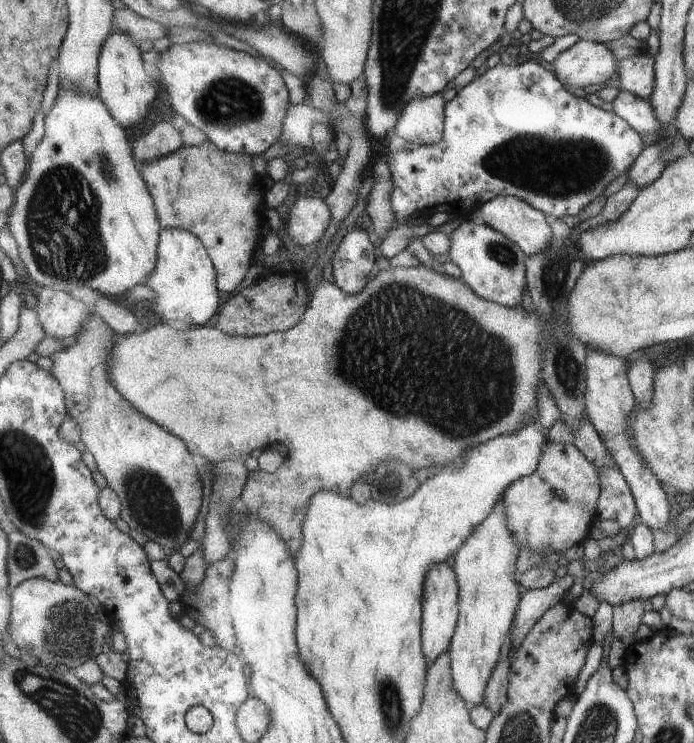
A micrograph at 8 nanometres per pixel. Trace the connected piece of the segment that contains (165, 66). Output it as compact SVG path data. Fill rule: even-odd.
M198 41L170 46L167 51L159 53L157 64L163 76L163 94L170 100L171 109L202 131L220 150L252 157L265 154L273 144L280 142L292 103L285 78L271 61L264 57L253 58L245 52L209 41Z

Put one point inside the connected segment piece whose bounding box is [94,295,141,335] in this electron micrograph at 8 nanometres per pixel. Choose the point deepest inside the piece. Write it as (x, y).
(122, 322)

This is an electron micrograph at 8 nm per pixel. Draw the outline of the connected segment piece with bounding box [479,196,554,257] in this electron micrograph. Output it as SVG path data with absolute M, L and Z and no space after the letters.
M513 196L495 198L480 206L479 216L490 228L515 242L529 257L543 253L554 242L553 230L547 224L547 216L519 198Z

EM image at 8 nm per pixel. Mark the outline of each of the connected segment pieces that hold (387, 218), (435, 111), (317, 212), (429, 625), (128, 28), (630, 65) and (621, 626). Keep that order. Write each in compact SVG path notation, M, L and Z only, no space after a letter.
M385 160L377 162L375 174L377 174L377 184L372 188L373 192L367 200L366 210L368 216L371 217L373 233L375 233L371 234L371 238L375 238L375 242L380 244L391 230L398 227L399 221L392 206L394 181L390 167L385 164Z
M442 93L412 99L393 132L408 143L437 145L444 138L447 104Z
M299 198L289 210L289 219L283 226L286 236L300 246L319 242L330 228L332 213L325 199Z
M447 564L436 565L426 579L426 594L423 598L422 648L429 666L450 650L458 617L460 616L458 579Z
M126 6L116 10L113 22L115 29L129 33L139 44L143 41L154 41L169 34L168 28L164 25L144 18Z
M645 50L636 56L620 60L618 73L620 91L637 95L638 98L649 100L654 91L655 71L654 60Z
M633 599L614 607L613 636L619 638L628 651L635 644L634 633L637 626L642 623L641 617L645 610L646 605L639 599Z

